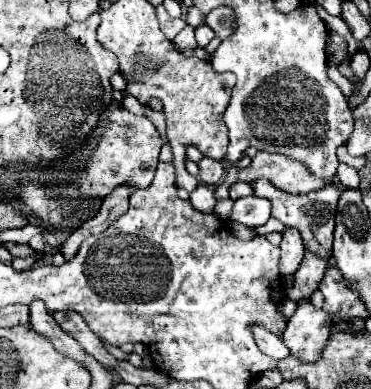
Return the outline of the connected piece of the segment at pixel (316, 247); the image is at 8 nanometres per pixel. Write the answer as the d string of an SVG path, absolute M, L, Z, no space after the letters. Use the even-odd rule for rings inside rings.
M258 180L252 184L254 194L256 196L264 196L272 202L272 216L278 218L280 222L284 222L288 228L296 228L302 236L304 246L310 252L316 252L316 256L328 256L332 258L332 242L334 242L334 214L336 214L336 202L338 196L346 190L338 184L332 186L324 186L318 188L316 192L304 194L304 196L296 196L296 194L288 194L282 192L278 188L274 188L268 180Z

